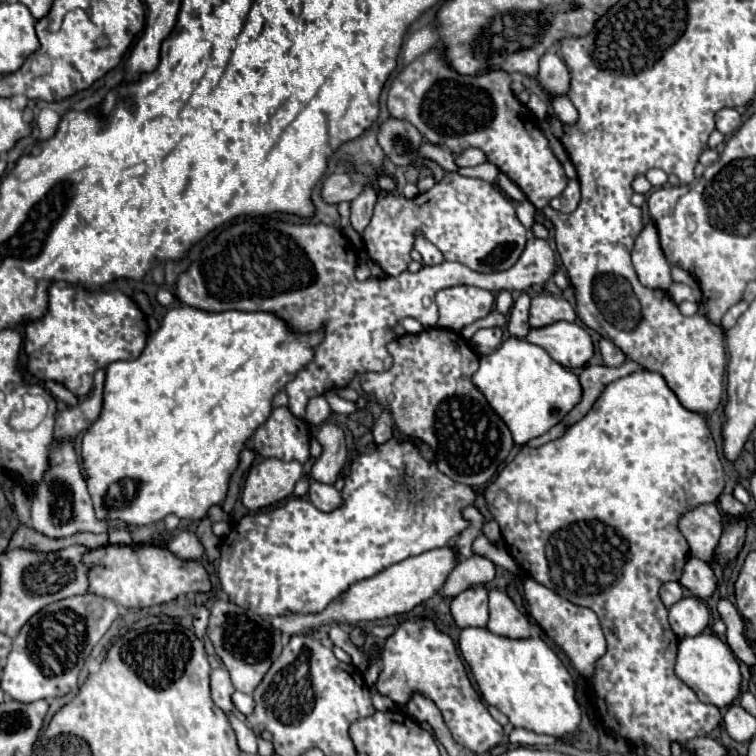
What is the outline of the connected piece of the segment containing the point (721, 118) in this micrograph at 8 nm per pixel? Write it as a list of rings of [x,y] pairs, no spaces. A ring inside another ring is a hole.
[[[722,108],[722,110],[716,114],[716,128],[718,128],[722,134],[734,134],[740,126],[742,126],[740,114],[738,114],[734,108]]]

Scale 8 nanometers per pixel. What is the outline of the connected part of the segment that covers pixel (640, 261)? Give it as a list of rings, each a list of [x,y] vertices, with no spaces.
[[[650,220],[638,234],[632,250],[632,264],[644,286],[660,288],[660,290],[670,288],[672,284],[670,264],[662,252],[654,220]]]

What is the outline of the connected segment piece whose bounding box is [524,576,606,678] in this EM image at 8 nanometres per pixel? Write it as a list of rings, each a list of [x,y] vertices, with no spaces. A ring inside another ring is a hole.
[[[530,576],[524,578],[524,596],[526,596],[526,602],[528,602],[530,616],[540,624],[540,628],[548,634],[548,638],[552,638],[566,652],[572,666],[584,678],[590,678],[590,674],[594,672],[594,662],[606,652],[606,640],[604,640],[604,634],[602,634],[598,616],[590,608],[576,606],[576,604],[568,602],[566,598],[558,596],[550,588],[538,584]]]

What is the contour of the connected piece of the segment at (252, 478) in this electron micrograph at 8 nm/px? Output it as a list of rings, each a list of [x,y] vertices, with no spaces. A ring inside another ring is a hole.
[[[278,458],[262,460],[250,468],[242,490],[242,504],[250,512],[278,504],[292,494],[302,474],[304,468],[300,462],[284,462]]]

